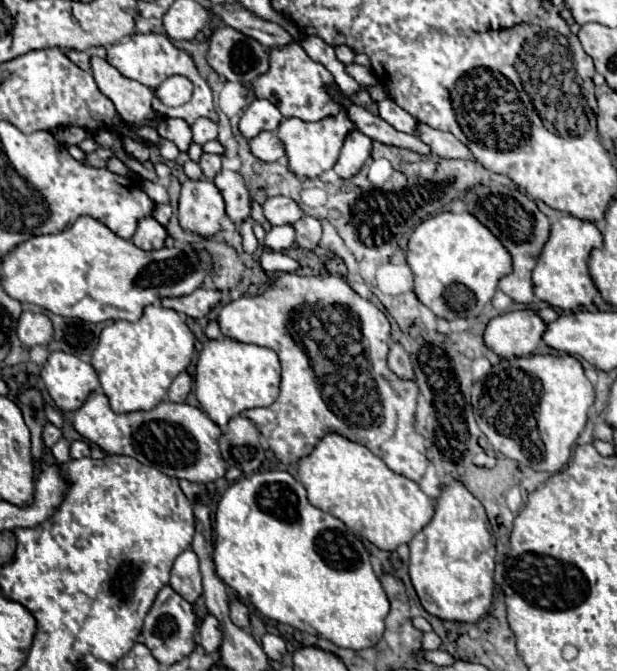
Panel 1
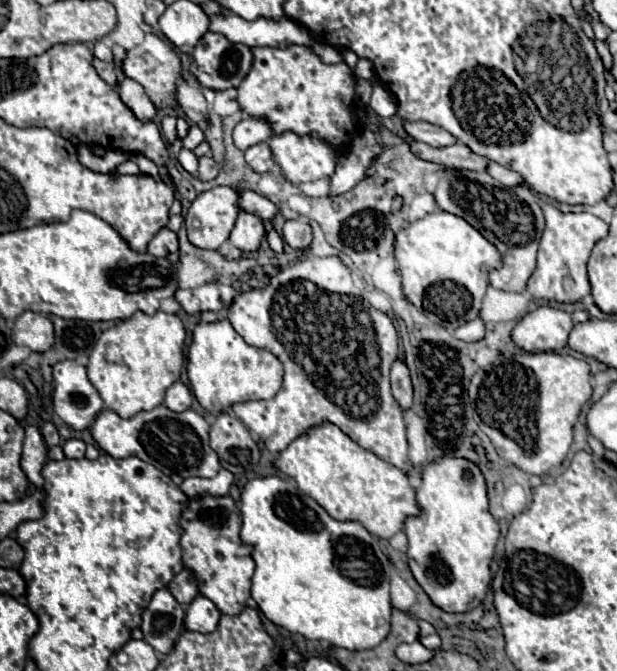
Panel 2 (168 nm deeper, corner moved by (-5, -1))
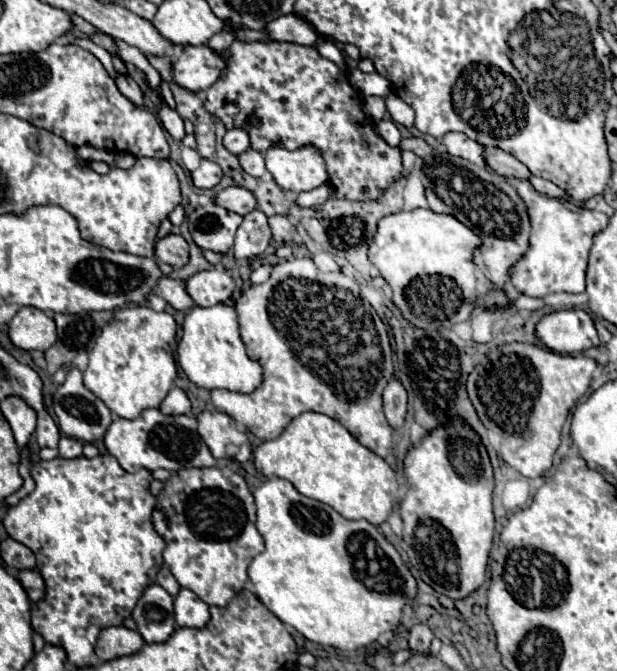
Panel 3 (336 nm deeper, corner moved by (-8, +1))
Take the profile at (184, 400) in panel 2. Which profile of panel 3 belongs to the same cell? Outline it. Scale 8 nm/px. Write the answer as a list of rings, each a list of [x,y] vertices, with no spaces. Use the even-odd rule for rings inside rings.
[[[171,388],[169,394],[165,396],[165,400],[159,404],[159,410],[167,416],[175,416],[175,414],[189,414],[191,410],[191,402],[187,398],[187,394],[181,388]]]

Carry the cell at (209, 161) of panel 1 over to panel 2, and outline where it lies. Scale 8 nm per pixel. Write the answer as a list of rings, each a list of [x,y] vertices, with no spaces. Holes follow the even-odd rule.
[[[200,156],[198,158],[198,164],[200,164],[198,178],[204,180],[204,182],[206,180],[214,180],[218,176],[218,172],[220,172],[220,164],[212,156]]]

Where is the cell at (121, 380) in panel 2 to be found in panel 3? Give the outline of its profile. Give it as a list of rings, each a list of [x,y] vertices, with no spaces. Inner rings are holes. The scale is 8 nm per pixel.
[[[145,306],[117,310],[113,320],[101,329],[89,352],[89,364],[83,372],[85,386],[99,400],[103,400],[105,406],[119,418],[137,418],[143,410],[157,408],[161,400],[167,396],[167,392],[173,388],[173,382],[177,378],[177,366],[175,366],[175,358],[171,350],[175,334],[177,334],[177,324],[173,316],[169,316],[167,312],[155,312]]]

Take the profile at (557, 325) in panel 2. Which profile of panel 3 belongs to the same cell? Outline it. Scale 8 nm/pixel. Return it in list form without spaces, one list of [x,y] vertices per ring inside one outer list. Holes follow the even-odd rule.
[[[559,310],[543,316],[537,324],[537,336],[559,354],[579,354],[599,346],[595,324],[583,310]]]

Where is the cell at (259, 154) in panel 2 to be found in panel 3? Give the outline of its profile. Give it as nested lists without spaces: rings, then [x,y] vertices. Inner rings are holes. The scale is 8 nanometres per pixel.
[[[247,150],[247,152],[239,154],[237,158],[239,158],[241,168],[243,168],[249,176],[253,176],[253,178],[261,178],[261,176],[267,172],[267,168],[265,168],[265,160],[263,160],[263,154],[257,152],[257,150]]]

